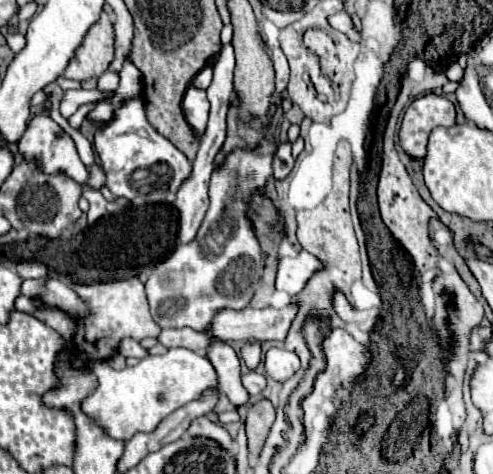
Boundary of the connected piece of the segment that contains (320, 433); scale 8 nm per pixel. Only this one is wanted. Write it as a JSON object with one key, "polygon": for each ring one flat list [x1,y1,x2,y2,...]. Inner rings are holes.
{"polygon":[[340,327,330,329,330,333,326,335,322,342,322,348,326,353,328,365,325,371,317,376,313,394,310,394,302,402,305,444,307,444,311,438,328,438,330,415,334,415,336,409,338,409,340,404,348,397,348,387,352,387,352,385,368,371,368,367,370,367,370,363,372,363,372,353,370,353,370,349,368,349,364,343,356,341,346,329,340,329]]}

